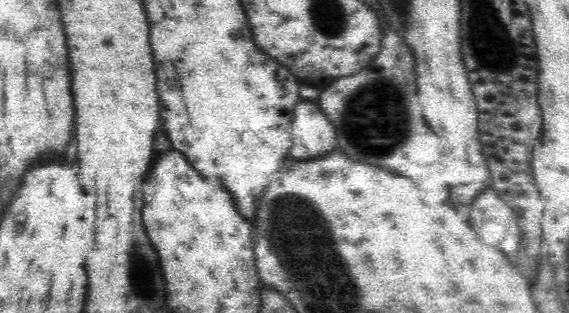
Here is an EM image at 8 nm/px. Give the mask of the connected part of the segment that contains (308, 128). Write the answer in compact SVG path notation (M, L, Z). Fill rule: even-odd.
M300 100L295 104L291 122L293 158L304 160L322 156L338 147L333 122L321 110L317 100Z

